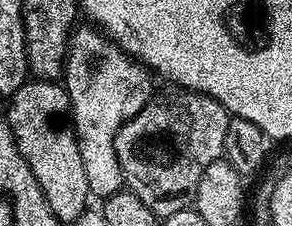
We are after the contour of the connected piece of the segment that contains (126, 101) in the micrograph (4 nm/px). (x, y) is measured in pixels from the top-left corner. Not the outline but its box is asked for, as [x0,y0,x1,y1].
[61,25,153,201]

